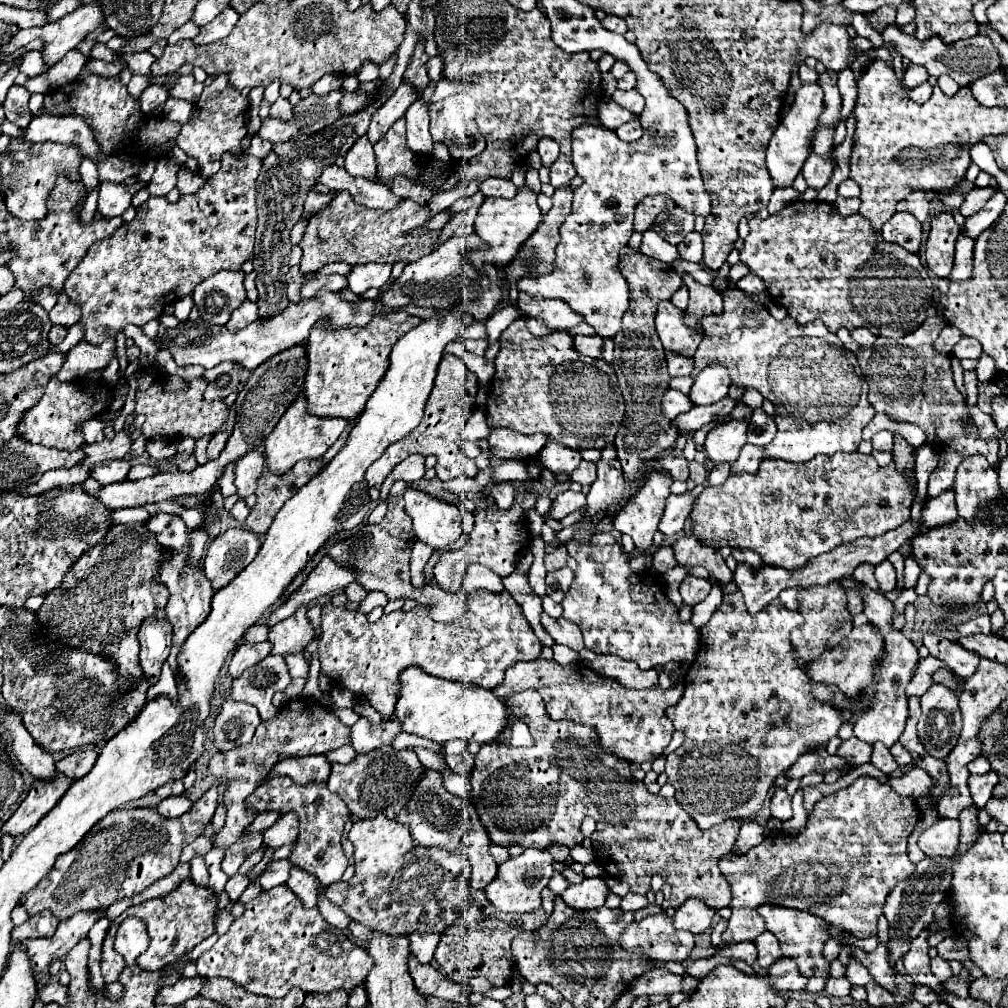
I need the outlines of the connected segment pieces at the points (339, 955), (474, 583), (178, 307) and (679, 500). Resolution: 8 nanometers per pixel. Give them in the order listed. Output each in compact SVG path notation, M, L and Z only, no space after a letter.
M287 884L275 886L271 890L263 890L255 900L245 906L245 912L233 920L229 932L219 936L211 950L203 952L197 958L197 970L203 978L229 978L241 984L247 992L257 996L281 998L291 988L301 988L303 992L333 992L337 988L351 990L365 980L369 970L373 968L373 958L369 952L347 938L345 932L327 924L317 908L305 908L301 900L289 890Z
M473 564L473 566L469 566L467 576L465 576L465 592L467 594L477 594L479 590L491 592L491 594L505 592L503 582L495 572L491 572L489 568L485 568L481 564Z
M183 296L183 298L177 300L173 306L175 306L173 316L175 316L179 322L183 322L183 320L187 320L187 316L189 316L189 312L191 312L191 308L193 308L193 300L191 300L191 296Z
M697 486L693 492L687 492L683 496L675 496L671 494L667 498L667 508L665 508L665 514L659 522L659 532L665 534L665 536L675 536L683 530L683 524L691 512L691 502L693 502L693 496L699 496L699 492L703 490L703 486Z

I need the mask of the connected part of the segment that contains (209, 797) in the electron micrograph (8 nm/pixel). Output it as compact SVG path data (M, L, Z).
M215 784L187 814L175 820L157 816L155 808L111 812L89 836L85 836L85 840L81 840L81 844L77 844L77 848L57 858L53 870L41 880L41 884L21 896L21 906L29 916L39 914L41 910L51 910L59 920L65 920L81 910L109 908L121 898L131 898L175 870L181 850L201 836L205 826L211 822L217 798L219 786Z

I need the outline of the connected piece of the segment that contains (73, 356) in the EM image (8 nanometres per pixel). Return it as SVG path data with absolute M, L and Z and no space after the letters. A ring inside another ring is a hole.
M107 338L103 344L93 346L89 342L79 342L67 352L67 358L57 374L61 382L77 382L93 370L105 368L117 356L117 346L113 338Z

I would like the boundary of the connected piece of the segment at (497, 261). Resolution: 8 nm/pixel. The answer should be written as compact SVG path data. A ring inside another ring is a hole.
M529 188L519 190L513 200L487 198L481 204L481 208L477 212L477 218L475 218L475 234L481 238L481 242L487 246L487 250L469 252L467 254L469 262L477 270L481 270L485 264L493 264L499 270L507 268L515 260L521 244L537 230L539 222L541 222L541 210L537 206L537 194L531 192Z

